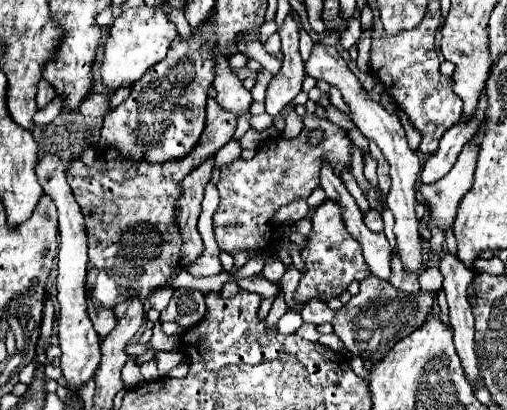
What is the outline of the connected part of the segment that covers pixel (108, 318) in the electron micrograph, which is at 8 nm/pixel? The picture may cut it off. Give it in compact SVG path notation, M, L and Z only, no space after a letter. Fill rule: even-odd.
M89 301L89 317L93 321L93 327L99 335L99 339L103 341L117 325L117 317L115 317L115 311L113 309L105 309L105 307L99 307L95 305L93 301Z

